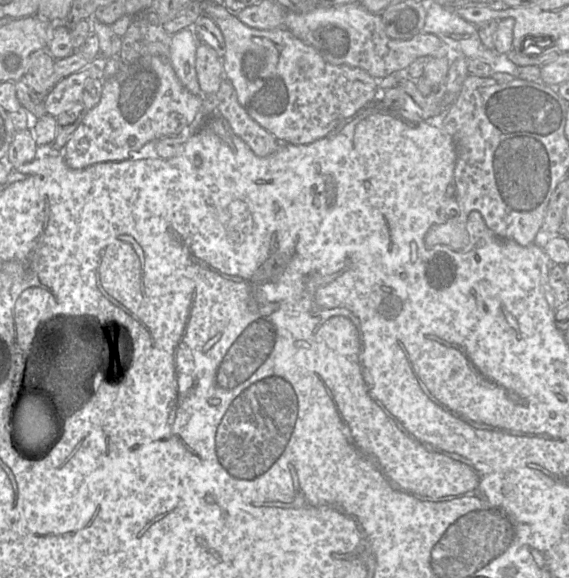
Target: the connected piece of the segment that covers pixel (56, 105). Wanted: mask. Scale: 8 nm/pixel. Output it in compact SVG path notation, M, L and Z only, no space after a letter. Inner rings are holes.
M100 58L89 66L60 80L44 97L48 114L56 117L77 103L82 103L86 82L102 76L106 58Z

